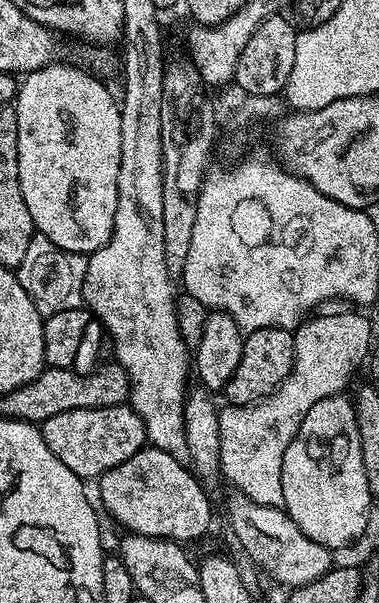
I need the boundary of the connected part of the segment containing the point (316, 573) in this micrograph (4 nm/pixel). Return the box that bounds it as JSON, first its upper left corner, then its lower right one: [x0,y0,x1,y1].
[228,491,334,587]

